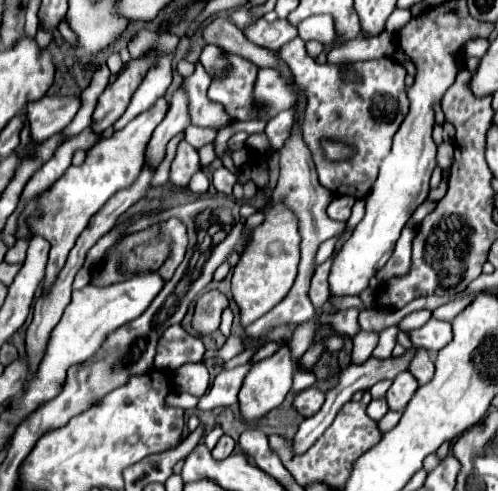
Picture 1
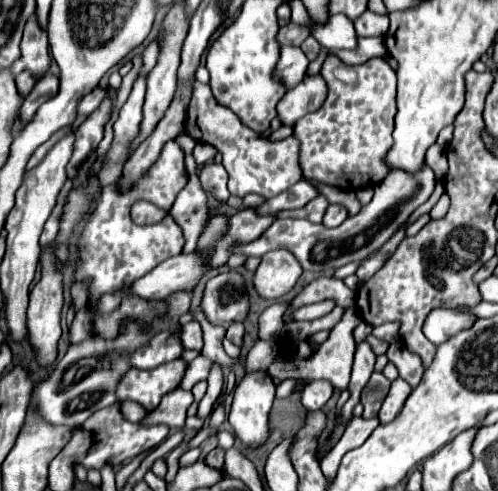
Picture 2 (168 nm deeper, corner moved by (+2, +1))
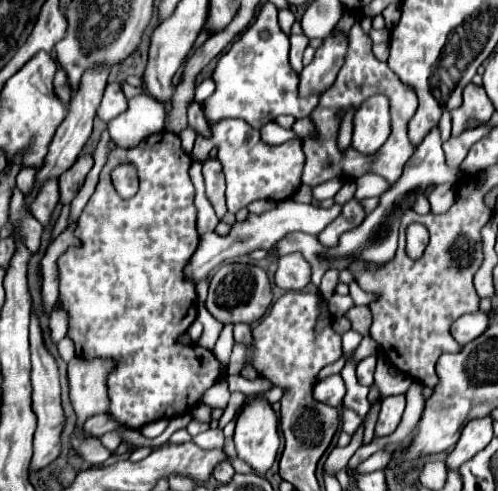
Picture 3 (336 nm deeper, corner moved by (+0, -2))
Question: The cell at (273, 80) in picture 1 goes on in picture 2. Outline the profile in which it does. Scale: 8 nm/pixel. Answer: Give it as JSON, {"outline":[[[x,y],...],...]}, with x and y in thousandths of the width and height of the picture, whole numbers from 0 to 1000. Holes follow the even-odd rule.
{"outline":[[[570,92],[562,104],[562,124],[558,124],[558,157],[582,181],[610,161],[618,128],[622,124],[614,120],[614,112],[606,108],[602,96]]]}

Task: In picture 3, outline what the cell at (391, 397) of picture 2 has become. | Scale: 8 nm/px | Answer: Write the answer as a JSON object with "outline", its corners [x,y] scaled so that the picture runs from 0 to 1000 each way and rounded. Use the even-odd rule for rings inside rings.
{"outline":[[[811,802],[779,807],[779,811],[767,815],[763,847],[759,847],[759,859],[755,859],[755,888],[775,888],[775,884],[795,876],[795,868],[803,864],[811,827],[815,827]]]}

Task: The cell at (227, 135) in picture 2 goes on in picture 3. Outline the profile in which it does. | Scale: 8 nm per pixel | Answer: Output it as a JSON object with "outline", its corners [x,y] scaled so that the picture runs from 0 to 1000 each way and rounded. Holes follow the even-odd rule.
{"outline":[[[446,240],[438,248],[422,248],[422,281],[394,273],[386,318],[402,322],[406,330],[418,322],[418,310],[426,301],[438,301],[438,322],[450,338],[454,358],[454,415],[458,432],[474,432],[490,420],[498,420],[510,407],[550,407],[566,411],[586,403],[602,383],[602,358],[610,342],[610,310],[606,289],[598,281],[578,285],[558,297],[542,297],[526,289],[522,269],[498,257],[498,248],[478,240]]]}

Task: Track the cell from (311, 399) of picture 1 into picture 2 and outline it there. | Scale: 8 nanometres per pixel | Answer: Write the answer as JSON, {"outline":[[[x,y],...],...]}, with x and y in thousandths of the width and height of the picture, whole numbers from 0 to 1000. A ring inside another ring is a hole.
{"outline":[[[622,776],[610,796],[606,796],[606,825],[618,833],[618,837],[631,837],[631,833],[647,833],[655,825],[655,817],[667,809],[671,800],[671,788],[663,776]]]}

